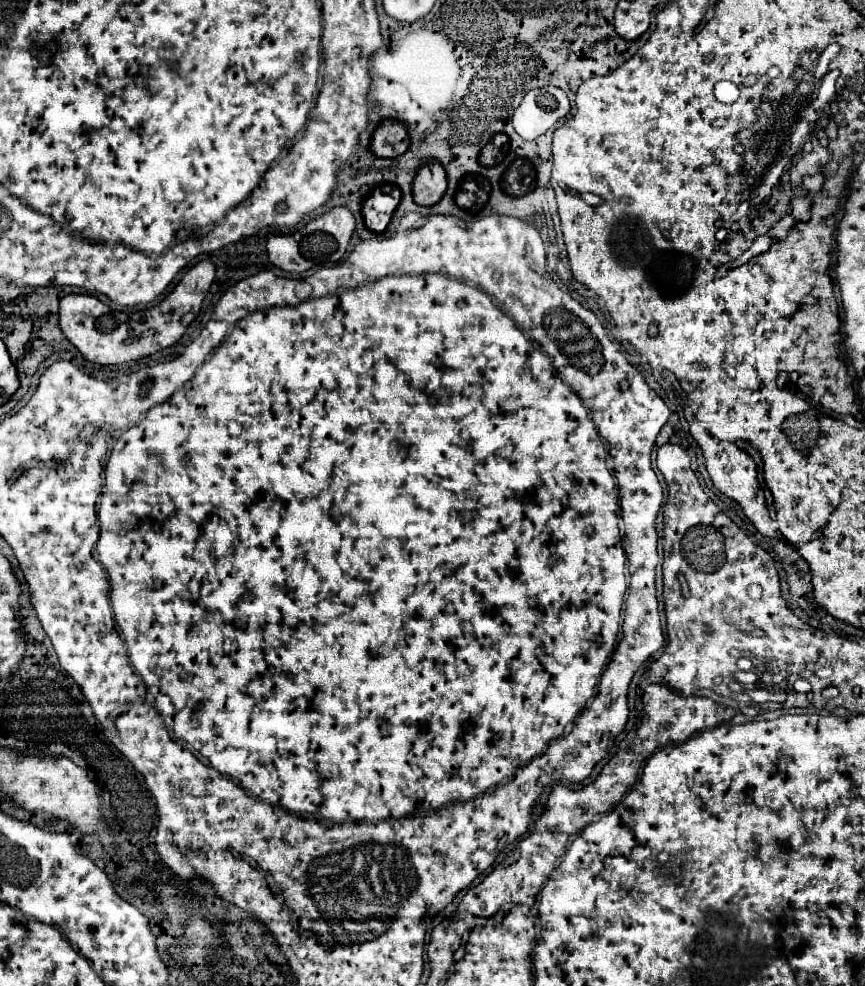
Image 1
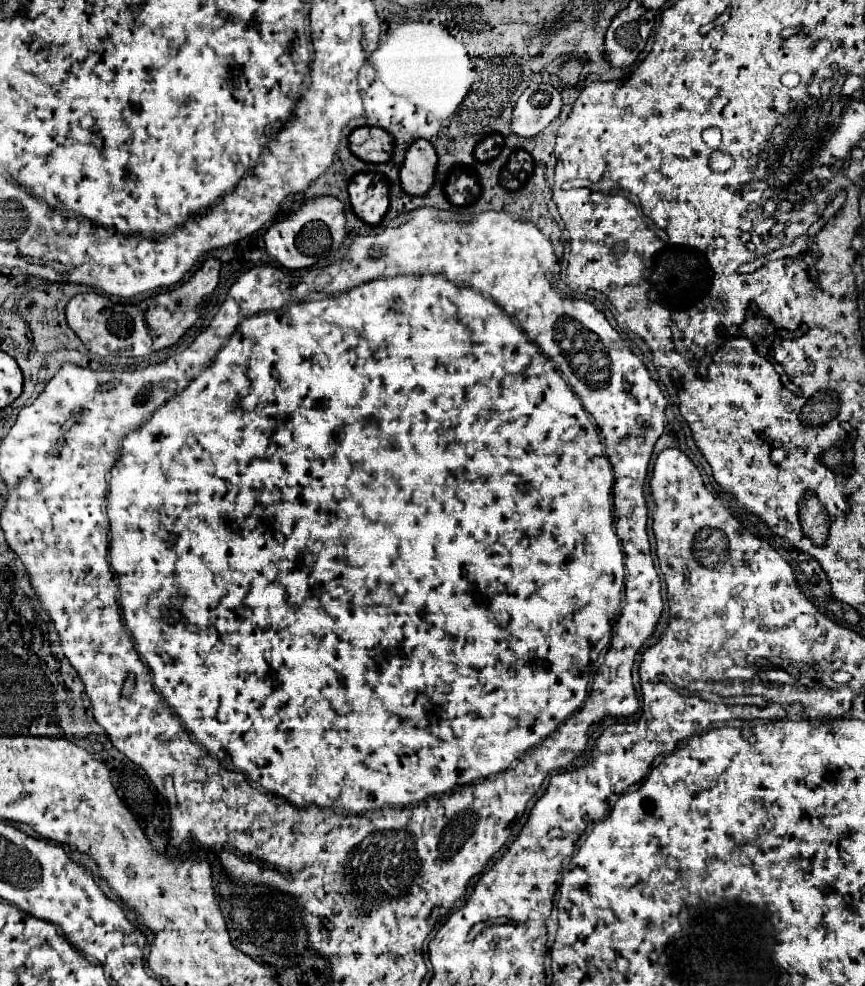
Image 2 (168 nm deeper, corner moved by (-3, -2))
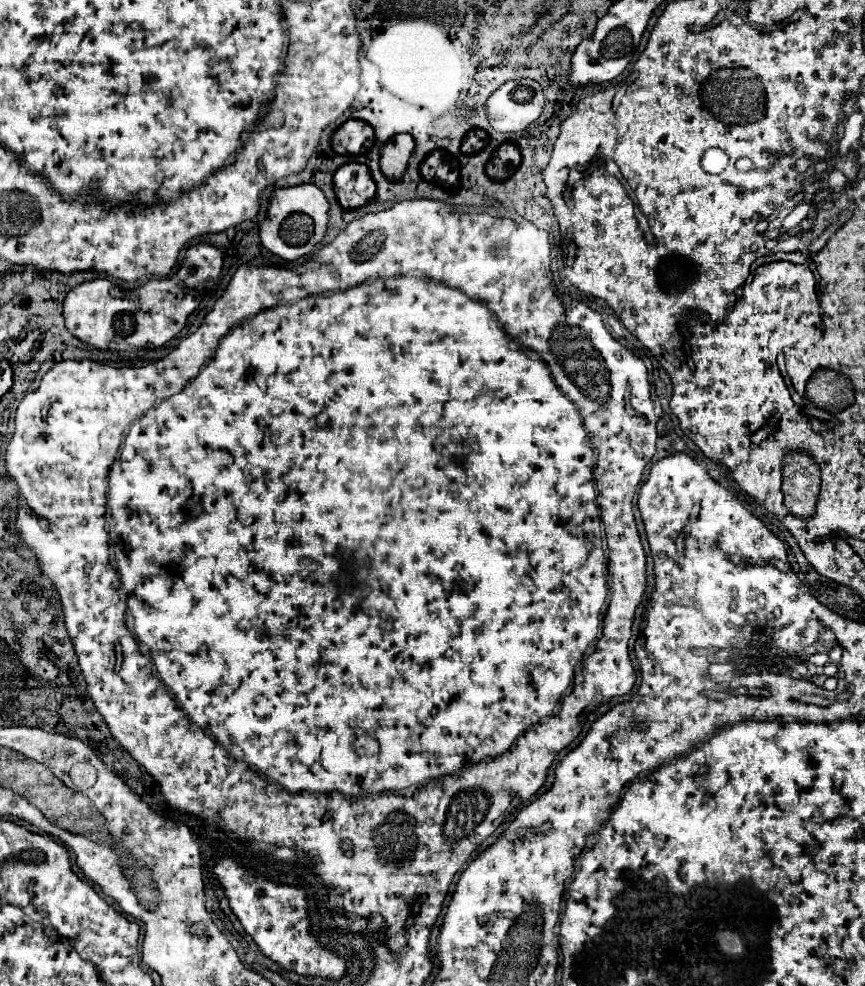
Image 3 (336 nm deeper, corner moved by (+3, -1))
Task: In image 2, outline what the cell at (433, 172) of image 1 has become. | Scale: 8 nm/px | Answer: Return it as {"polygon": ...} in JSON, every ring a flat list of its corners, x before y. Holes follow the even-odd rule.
{"polygon":[[416,139,408,149,404,163,400,165,400,183,408,195,424,195,434,183,436,151,424,141]]}

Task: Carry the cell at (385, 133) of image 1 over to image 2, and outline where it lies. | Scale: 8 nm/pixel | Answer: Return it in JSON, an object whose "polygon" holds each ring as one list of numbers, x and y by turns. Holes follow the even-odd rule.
{"polygon":[[358,127,350,133,350,151,366,163,386,163,392,157,394,137,380,127]]}

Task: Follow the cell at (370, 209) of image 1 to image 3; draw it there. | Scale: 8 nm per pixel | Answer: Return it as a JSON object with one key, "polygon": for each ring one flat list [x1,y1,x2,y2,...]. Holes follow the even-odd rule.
{"polygon":[[348,162,334,174,334,190,342,208,362,208,376,196,376,184,366,164]]}

